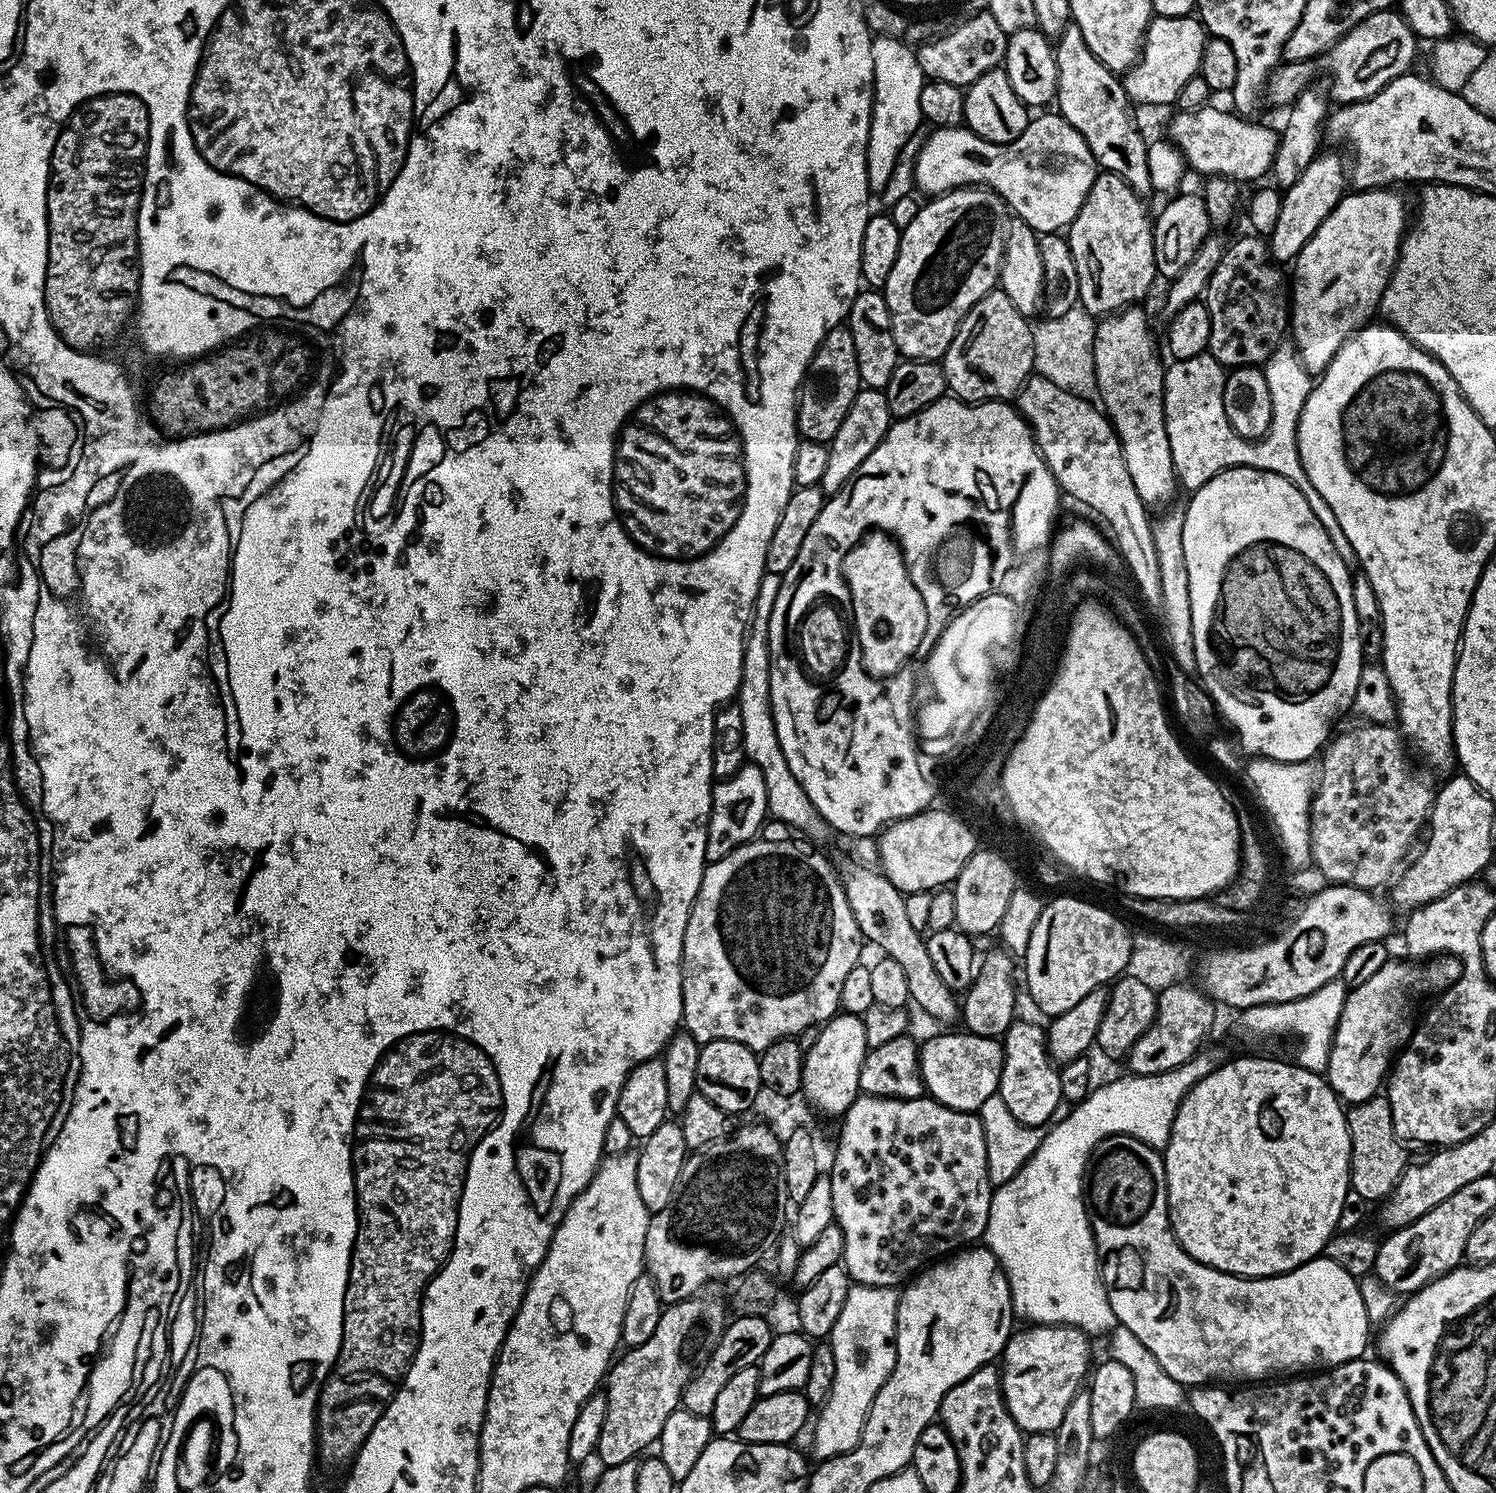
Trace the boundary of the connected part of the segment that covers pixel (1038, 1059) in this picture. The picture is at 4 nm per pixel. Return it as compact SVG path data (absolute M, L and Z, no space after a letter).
M1017 1018L1004 1031L1002 1043L1004 1061L998 1089L1002 1102L1006 1102L1010 1114L1014 1114L1018 1122L1047 1125L1056 1116L1056 1108L1061 1104L1062 1097L1060 1073L1052 1057L1048 1055L1045 1029L1023 1018Z

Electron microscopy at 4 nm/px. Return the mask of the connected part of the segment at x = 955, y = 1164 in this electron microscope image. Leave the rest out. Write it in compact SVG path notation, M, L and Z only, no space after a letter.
M861 1094L844 1112L842 1123L844 1123L844 1144L837 1146L836 1157L832 1160L830 1194L832 1195L832 1219L842 1230L842 1238L844 1239L844 1259L842 1263L848 1271L848 1277L853 1282L869 1284L875 1288L903 1285L909 1277L919 1273L925 1266L955 1253L983 1237L988 1225L994 1185L988 1181L986 1134L982 1134L982 1122L977 1113L959 1112L950 1106L938 1103L937 1100L933 1100L927 1095L919 1096L913 1100L899 1100L898 1098Z

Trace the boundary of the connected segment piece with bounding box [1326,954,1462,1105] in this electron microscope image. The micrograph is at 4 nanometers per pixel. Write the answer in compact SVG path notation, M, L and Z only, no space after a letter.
M1440 954L1437 957L1424 967L1390 958L1369 981L1349 991L1332 1040L1326 1073L1328 1084L1343 1103L1368 1101L1379 1093L1395 1054L1411 1040L1412 996L1430 988L1443 990L1461 977L1462 966L1456 956Z

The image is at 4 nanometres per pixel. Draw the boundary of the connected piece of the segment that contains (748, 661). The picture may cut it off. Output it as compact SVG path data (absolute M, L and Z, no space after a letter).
M765 572L758 586L758 598L752 607L750 627L744 638L744 657L742 658L742 674L738 693L738 703L742 710L742 742L745 757L754 766L758 766L758 770L762 770L762 778L766 778L768 816L796 828L792 830L799 830L809 837L816 838L820 831L825 831L826 825L817 814L815 806L810 802L806 790L802 790L798 778L790 774L786 754L782 754L782 746L778 742L778 730L774 726L774 714L770 702L768 623L770 614L774 610L774 602L778 598L781 579L782 577L778 574Z

